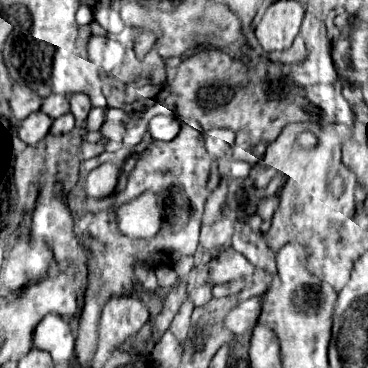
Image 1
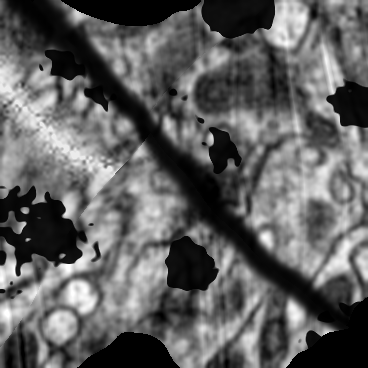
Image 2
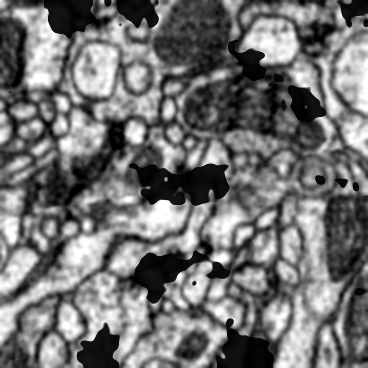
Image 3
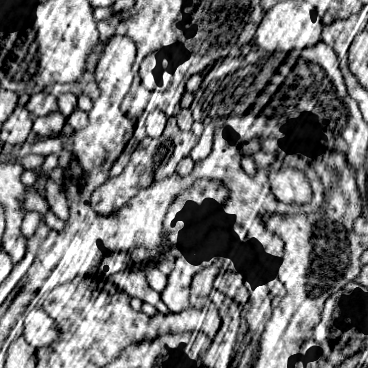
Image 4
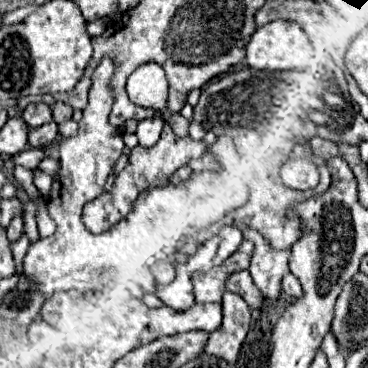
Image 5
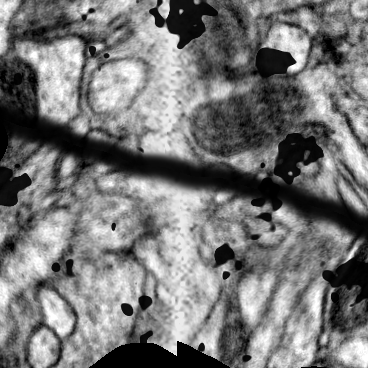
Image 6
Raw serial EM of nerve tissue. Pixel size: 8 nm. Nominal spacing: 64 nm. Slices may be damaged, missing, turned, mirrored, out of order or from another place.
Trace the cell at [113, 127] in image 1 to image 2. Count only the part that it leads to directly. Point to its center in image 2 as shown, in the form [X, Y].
[110, 138]

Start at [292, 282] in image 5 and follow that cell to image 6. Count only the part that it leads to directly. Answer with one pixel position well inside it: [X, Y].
[268, 236]

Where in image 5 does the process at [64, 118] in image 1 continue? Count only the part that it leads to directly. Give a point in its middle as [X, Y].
[39, 137]

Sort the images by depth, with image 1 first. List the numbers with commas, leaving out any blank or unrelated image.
1, 2, 6, 3, 4, 5

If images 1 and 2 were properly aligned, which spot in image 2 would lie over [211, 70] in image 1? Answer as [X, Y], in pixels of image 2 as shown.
[211, 63]

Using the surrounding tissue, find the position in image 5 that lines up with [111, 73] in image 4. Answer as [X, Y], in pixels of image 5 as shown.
[102, 83]

